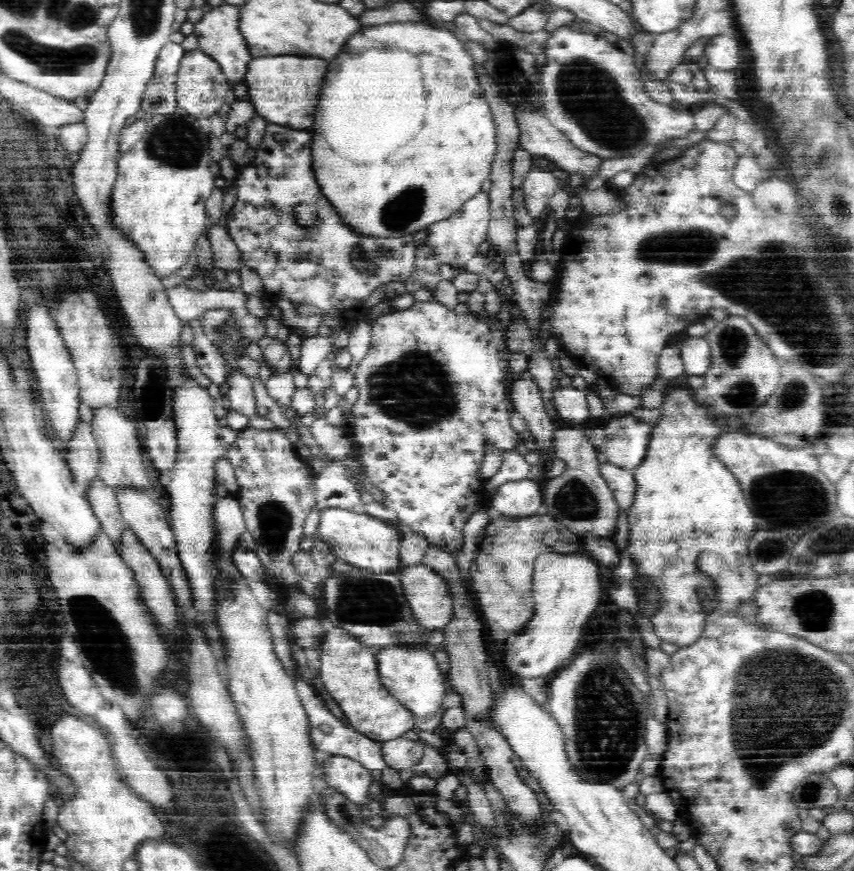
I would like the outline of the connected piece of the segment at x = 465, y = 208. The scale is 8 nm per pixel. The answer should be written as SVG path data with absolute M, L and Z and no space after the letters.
M478 192L475 196L466 200L460 211L457 211L453 216L432 224L427 229L425 244L436 252L436 257L442 265L450 265L453 269L464 267L478 254L478 247L487 240L490 218L489 195L486 192Z

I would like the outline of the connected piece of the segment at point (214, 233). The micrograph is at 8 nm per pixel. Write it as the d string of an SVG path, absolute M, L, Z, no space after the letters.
M214 226L207 234L211 245L211 263L218 269L239 272L243 268L242 252L222 226Z

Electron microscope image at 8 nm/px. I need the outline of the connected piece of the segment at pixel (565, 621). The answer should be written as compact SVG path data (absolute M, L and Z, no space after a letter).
M546 553L535 560L533 568L533 600L535 615L525 631L511 639L500 668L510 672L514 682L535 680L562 670L578 648L585 623L601 602L598 569L590 555Z

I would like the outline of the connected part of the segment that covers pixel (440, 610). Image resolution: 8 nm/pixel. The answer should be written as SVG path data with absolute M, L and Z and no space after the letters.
M412 564L398 571L408 602L423 626L444 628L455 615L451 584L433 566Z

